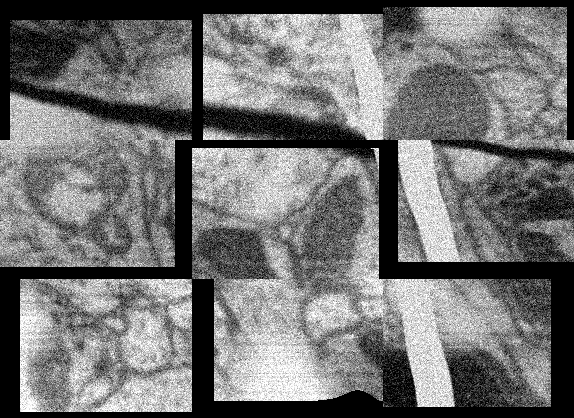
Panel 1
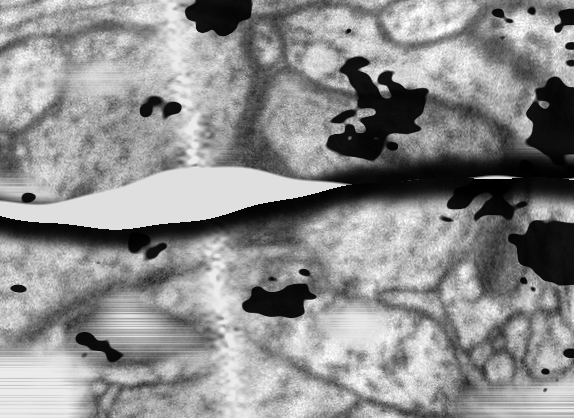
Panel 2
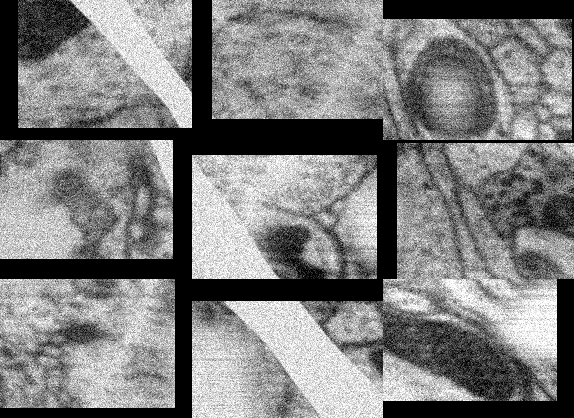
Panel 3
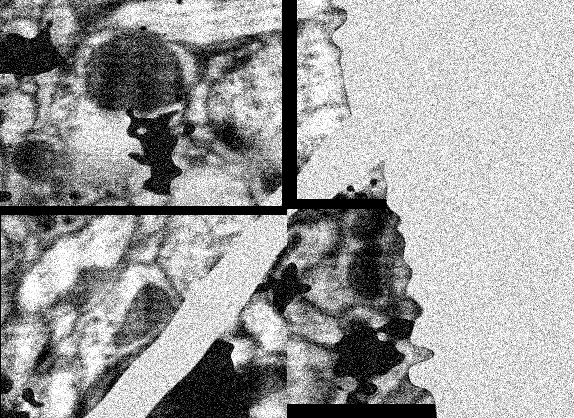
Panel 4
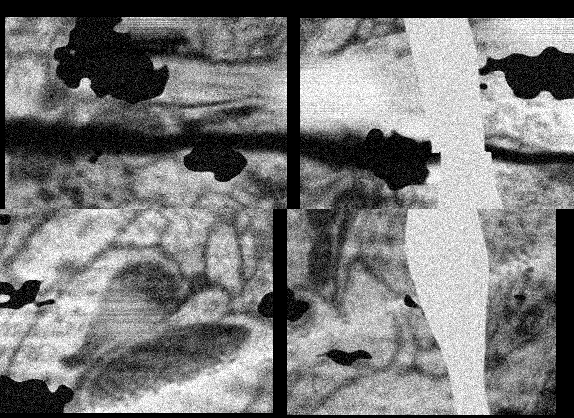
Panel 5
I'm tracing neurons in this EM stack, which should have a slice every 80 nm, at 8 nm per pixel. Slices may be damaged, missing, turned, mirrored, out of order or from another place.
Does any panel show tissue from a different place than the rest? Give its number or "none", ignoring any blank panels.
2

